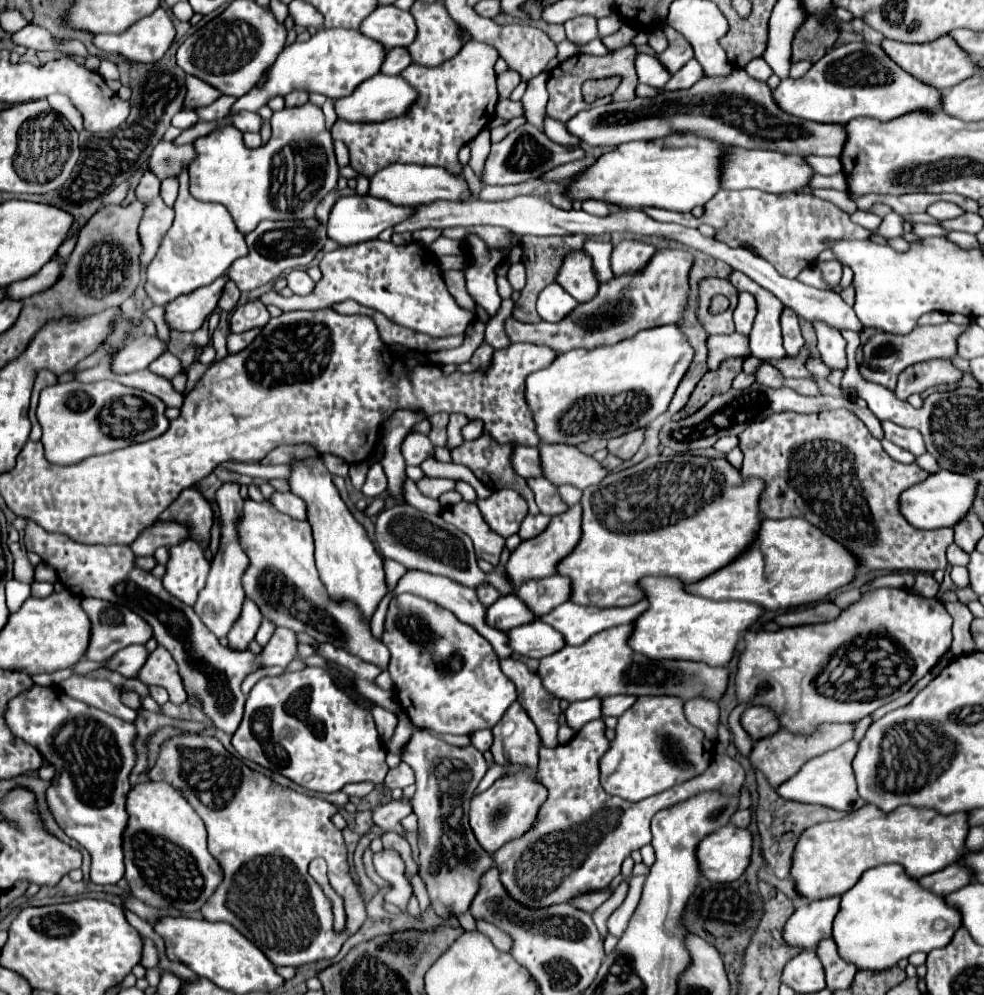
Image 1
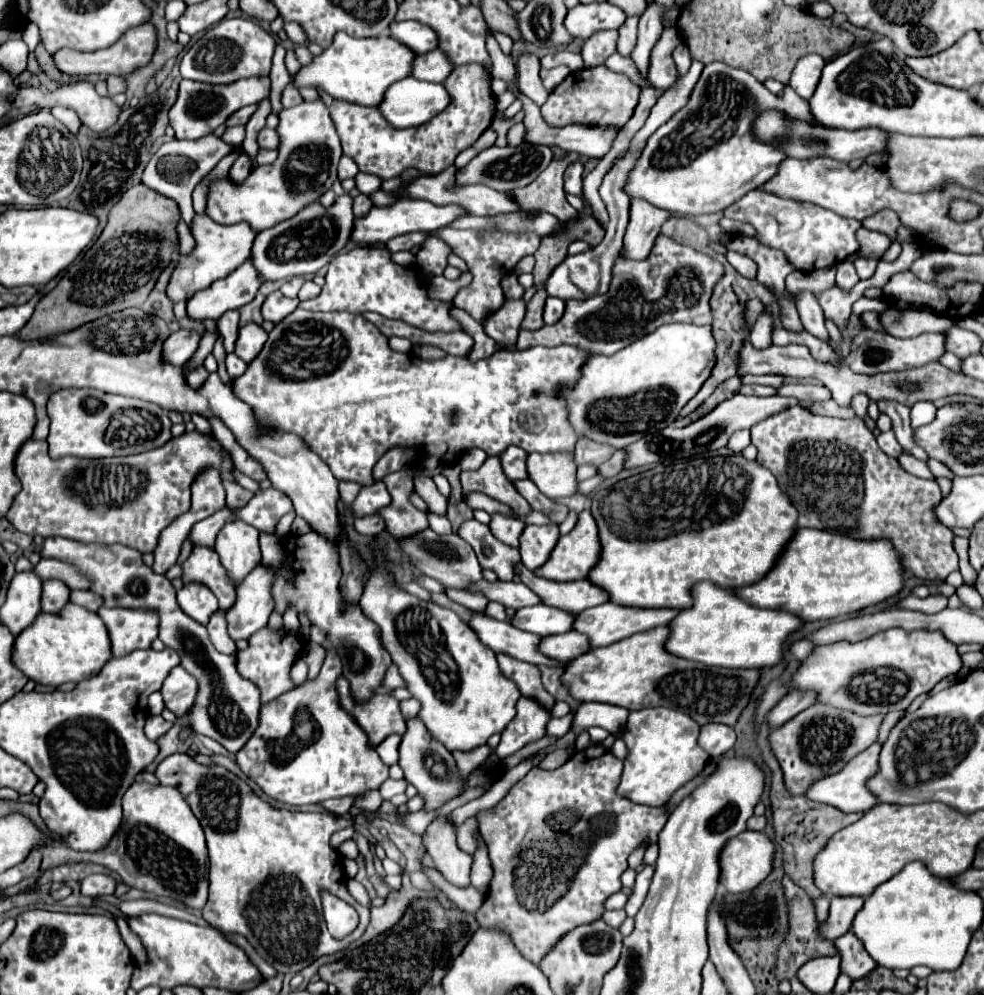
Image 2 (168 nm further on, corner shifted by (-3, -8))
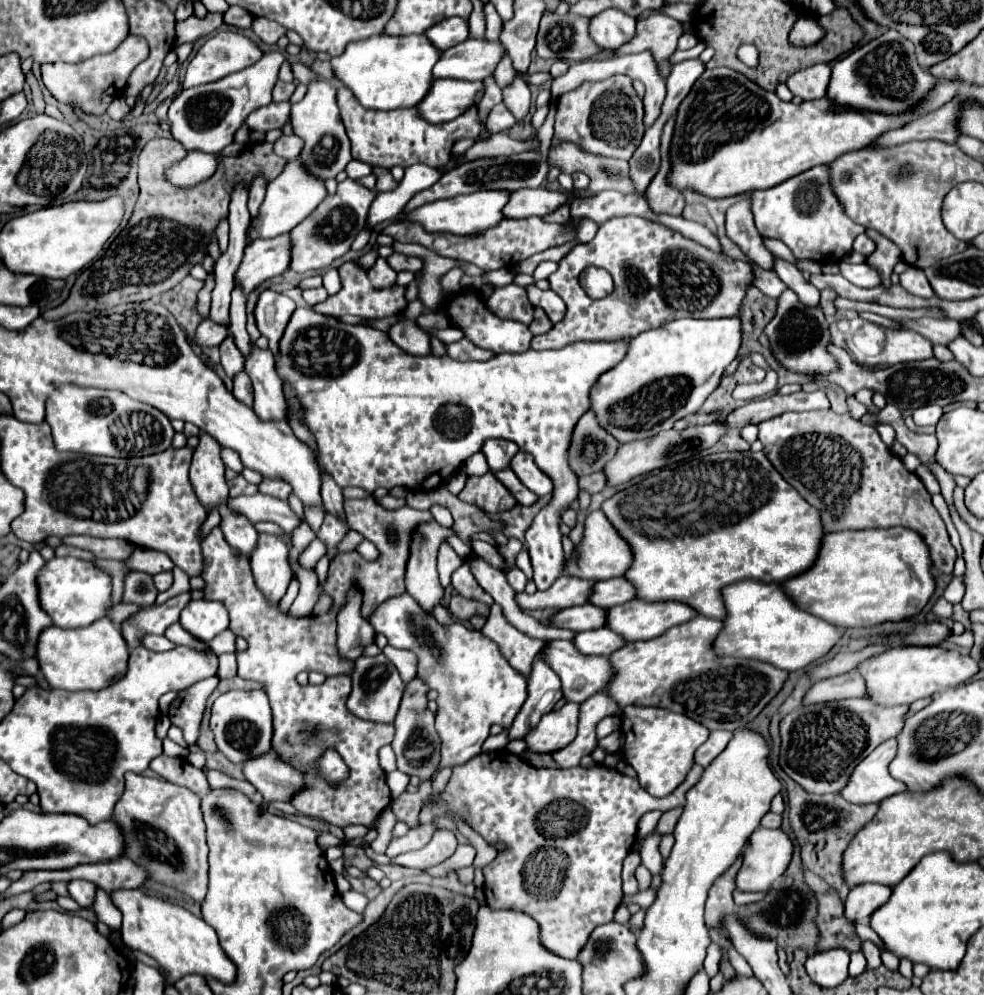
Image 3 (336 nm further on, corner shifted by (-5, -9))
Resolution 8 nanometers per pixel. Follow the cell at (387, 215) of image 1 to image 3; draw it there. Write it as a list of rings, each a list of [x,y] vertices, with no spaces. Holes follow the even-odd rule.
[[[479,190],[473,194],[465,194],[465,196],[437,200],[437,202],[417,208],[413,214],[407,216],[407,220],[423,224],[427,232],[449,232],[449,234],[459,234],[459,236],[485,232],[497,226],[505,218],[503,206],[509,202],[509,194],[511,194],[509,190]]]

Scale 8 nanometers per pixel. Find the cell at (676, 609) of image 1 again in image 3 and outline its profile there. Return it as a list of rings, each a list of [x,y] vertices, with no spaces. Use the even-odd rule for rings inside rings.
[[[741,580],[723,588],[727,618],[715,640],[715,652],[723,656],[753,658],[783,670],[801,670],[823,658],[841,640],[843,630],[797,608],[785,594],[781,584],[765,584],[761,580]]]

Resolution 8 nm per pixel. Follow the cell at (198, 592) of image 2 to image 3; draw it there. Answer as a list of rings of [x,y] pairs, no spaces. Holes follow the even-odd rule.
[[[191,600],[181,612],[179,624],[199,642],[211,642],[217,634],[229,628],[229,614],[223,604],[207,600]]]

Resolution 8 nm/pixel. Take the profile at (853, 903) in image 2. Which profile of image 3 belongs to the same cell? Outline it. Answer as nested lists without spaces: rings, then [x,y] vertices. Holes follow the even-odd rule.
[[[859,884],[851,888],[845,912],[849,920],[863,920],[869,918],[879,906],[883,906],[891,896],[891,888],[885,884]]]

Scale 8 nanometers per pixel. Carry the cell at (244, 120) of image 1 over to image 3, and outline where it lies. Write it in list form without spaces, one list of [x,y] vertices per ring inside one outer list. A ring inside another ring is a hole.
[[[281,136],[275,142],[275,152],[287,160],[299,158],[301,150],[303,150],[303,140],[299,136]]]

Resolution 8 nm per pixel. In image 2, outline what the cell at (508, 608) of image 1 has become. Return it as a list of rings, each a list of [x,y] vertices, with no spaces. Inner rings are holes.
[[[539,603],[539,605],[517,609],[509,623],[521,631],[529,631],[539,637],[545,637],[545,635],[569,631],[569,623],[573,623],[573,615]]]

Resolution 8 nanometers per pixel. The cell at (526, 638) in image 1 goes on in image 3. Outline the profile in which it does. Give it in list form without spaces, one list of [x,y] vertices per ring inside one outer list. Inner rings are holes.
[[[609,628],[583,632],[573,642],[579,648],[579,652],[583,652],[583,654],[597,654],[597,656],[609,656],[615,650],[625,646],[623,636],[613,632],[613,630],[609,630]]]

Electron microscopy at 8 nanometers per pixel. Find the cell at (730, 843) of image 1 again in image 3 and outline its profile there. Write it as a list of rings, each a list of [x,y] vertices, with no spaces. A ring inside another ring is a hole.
[[[757,828],[743,852],[743,868],[737,876],[737,890],[767,892],[787,870],[793,856],[793,842],[783,830]]]

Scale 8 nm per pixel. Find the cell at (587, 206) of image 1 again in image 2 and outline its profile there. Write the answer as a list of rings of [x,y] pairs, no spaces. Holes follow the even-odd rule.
[[[575,161],[565,171],[565,191],[583,199],[583,163]]]

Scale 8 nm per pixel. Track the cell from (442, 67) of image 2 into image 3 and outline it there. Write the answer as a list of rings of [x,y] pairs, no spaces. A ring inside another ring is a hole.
[[[469,38],[443,52],[443,60],[435,64],[435,78],[485,80],[495,72],[503,56],[505,48],[499,40]]]

